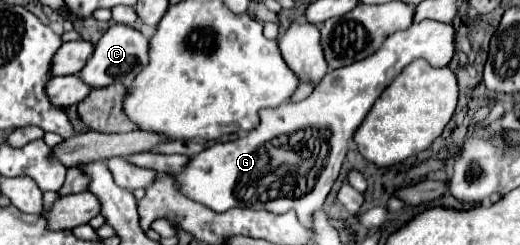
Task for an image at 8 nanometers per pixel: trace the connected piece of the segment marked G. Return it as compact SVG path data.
M419 21L413 23L409 29L393 33L385 43L379 53L373 53L367 57L367 61L357 61L347 67L339 67L329 71L315 91L303 99L303 101L289 101L277 107L267 107L259 111L261 123L257 129L249 131L245 137L229 143L215 143L209 149L201 151L197 157L191 157L187 169L183 173L175 175L181 191L215 209L215 211L227 211L231 207L249 207L249 209L267 209L271 213L283 213L283 211L297 211L299 221L309 223L311 213L315 209L323 207L325 197L329 195L335 179L341 173L341 167L345 163L349 143L371 111L373 103L379 99L379 95L395 81L397 75L403 73L403 69L415 61L415 59L425 59L435 67L447 67L455 55L455 27L449 23L439 23L439 21Z

